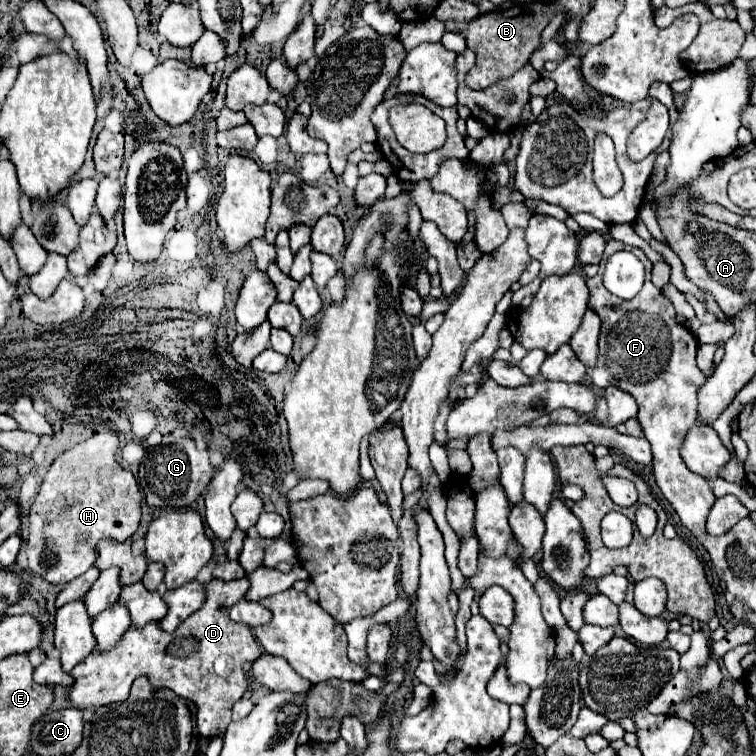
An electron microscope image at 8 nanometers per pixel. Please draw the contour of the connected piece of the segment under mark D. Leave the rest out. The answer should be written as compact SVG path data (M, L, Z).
M247 577L233 579L233 581L221 581L221 579L209 581L205 585L205 591L207 591L205 605L199 611L195 611L189 619L185 619L173 633L165 633L157 621L151 621L149 625L145 625L141 629L133 629L133 625L131 625L125 631L125 635L121 637L121 641L117 641L117 645L113 649L109 649L109 653L101 653L99 649L95 649L79 665L73 667L71 677L75 679L75 683L69 693L71 703L75 707L85 707L85 705L101 707L101 705L125 701L129 697L131 683L137 677L145 675L145 677L149 677L153 687L157 687L157 689L167 687L167 689L175 691L179 697L191 699L197 705L197 729L199 729L201 737L205 737L205 739L207 737L223 737L227 725L231 723L231 707L235 701L239 701L243 697L243 693L247 691L247 685L249 685L247 675L243 671L243 663L253 661L261 655L261 649L253 637L253 629L229 619L231 605L235 601L243 599L247 589L249 589Z

